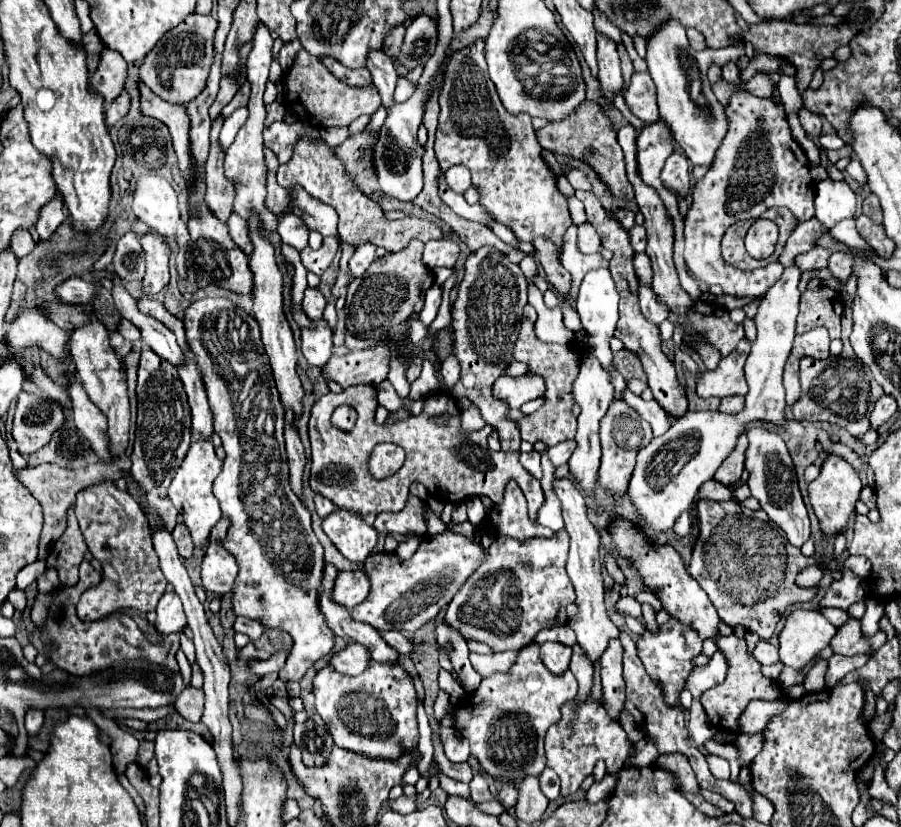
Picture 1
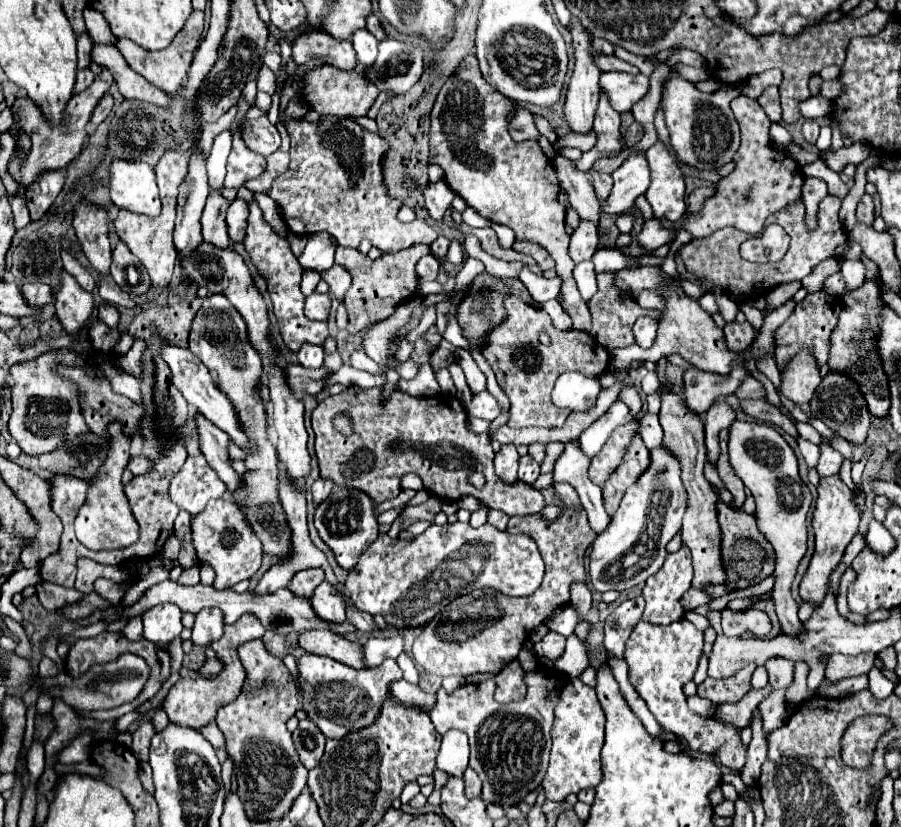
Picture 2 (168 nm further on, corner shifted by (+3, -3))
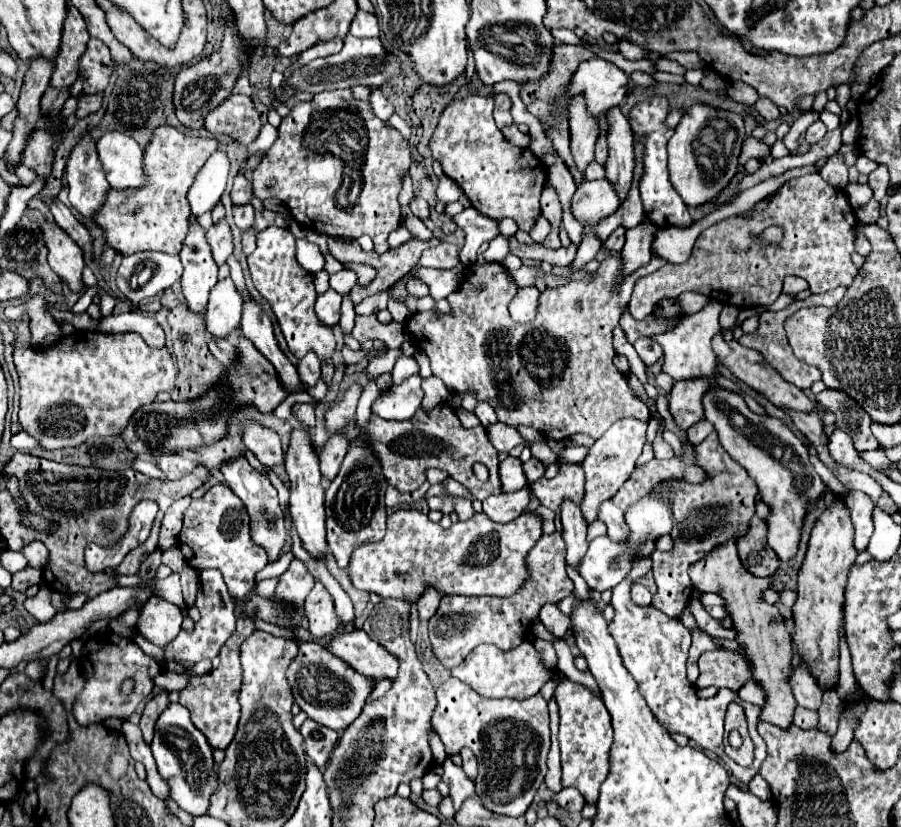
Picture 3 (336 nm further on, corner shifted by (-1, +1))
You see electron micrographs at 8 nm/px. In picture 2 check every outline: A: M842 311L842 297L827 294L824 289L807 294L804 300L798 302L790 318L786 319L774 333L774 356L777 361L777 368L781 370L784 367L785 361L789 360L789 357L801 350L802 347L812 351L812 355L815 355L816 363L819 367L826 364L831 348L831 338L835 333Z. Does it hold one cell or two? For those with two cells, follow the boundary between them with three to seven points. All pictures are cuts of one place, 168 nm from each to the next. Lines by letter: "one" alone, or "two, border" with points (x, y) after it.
A: one

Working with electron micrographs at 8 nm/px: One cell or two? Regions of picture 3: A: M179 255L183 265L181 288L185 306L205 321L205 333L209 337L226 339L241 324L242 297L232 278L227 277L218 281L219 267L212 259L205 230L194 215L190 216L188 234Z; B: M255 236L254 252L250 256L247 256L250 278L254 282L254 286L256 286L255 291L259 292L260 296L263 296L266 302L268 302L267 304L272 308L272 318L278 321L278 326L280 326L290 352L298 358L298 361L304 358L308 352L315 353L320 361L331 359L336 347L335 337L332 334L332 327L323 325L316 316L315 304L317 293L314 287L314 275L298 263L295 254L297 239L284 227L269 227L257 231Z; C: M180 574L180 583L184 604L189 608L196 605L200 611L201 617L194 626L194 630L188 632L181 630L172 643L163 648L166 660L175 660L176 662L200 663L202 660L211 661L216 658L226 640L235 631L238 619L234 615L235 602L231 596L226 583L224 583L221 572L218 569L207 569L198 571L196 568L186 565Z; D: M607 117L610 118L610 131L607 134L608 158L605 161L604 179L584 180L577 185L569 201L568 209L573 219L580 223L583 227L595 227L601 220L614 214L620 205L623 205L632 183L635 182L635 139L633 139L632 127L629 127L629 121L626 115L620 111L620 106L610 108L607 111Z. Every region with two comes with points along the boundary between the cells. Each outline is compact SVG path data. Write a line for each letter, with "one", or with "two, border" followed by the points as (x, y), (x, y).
A: two, border (218, 282), (209, 290), (205, 319)
B: one
C: two, border (199, 571), (199, 584), (195, 596), (195, 604)
D: two, border (605, 177), (614, 191), (621, 204)

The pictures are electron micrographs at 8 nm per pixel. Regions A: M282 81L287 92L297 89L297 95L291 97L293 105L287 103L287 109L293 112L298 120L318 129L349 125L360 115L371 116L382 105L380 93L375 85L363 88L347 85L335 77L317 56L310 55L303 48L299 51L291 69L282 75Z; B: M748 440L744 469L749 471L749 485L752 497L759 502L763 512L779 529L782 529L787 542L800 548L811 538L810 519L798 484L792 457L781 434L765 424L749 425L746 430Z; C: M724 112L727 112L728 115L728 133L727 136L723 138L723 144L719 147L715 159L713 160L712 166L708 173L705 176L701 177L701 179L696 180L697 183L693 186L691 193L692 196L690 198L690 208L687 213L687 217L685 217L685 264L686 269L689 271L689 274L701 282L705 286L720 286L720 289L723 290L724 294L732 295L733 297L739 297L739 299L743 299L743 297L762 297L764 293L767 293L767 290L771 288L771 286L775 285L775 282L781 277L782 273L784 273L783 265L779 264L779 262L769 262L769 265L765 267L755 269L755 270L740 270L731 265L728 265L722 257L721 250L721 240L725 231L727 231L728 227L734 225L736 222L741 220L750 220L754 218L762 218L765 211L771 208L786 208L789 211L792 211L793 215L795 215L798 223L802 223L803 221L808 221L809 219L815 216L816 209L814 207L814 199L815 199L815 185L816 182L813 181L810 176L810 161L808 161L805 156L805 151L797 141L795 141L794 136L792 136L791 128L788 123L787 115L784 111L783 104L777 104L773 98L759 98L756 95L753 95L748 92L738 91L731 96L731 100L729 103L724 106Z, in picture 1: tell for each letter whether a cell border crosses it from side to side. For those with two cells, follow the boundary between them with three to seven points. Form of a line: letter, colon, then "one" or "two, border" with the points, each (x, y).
A: one
B: one
C: one

